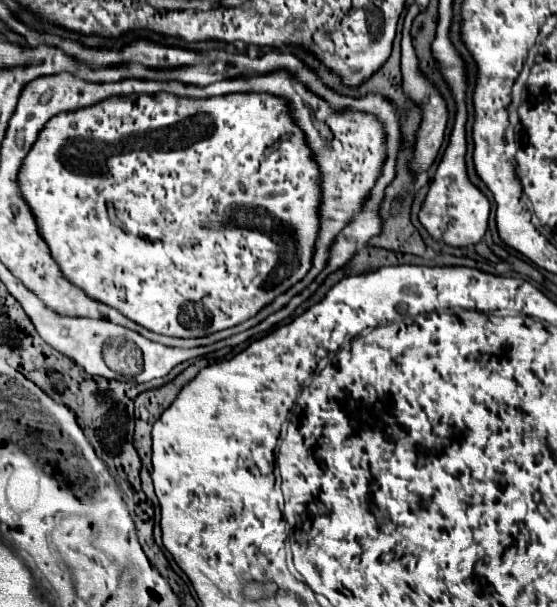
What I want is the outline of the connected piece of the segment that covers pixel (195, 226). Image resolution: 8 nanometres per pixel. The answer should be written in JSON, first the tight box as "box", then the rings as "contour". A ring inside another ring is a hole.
{"box":[18,94,320,338],"contour":[[[134,94],[126,98],[110,98],[96,106],[82,108],[76,112],[62,112],[46,124],[36,144],[24,158],[24,164],[18,174],[18,184],[38,220],[42,238],[50,246],[52,256],[66,274],[66,278],[80,286],[92,298],[120,310],[124,316],[158,334],[198,338],[236,326],[252,318],[278,294],[286,292],[292,284],[302,280],[312,266],[312,250],[318,228],[320,170],[312,159],[309,146],[306,146],[304,134],[288,114],[286,100],[270,94],[228,94],[200,100],[186,100],[170,94]],[[172,232],[186,232],[190,234],[190,238],[174,236]],[[182,286],[190,290],[190,294],[184,296]],[[182,298],[186,298],[186,310],[180,308]]]}

